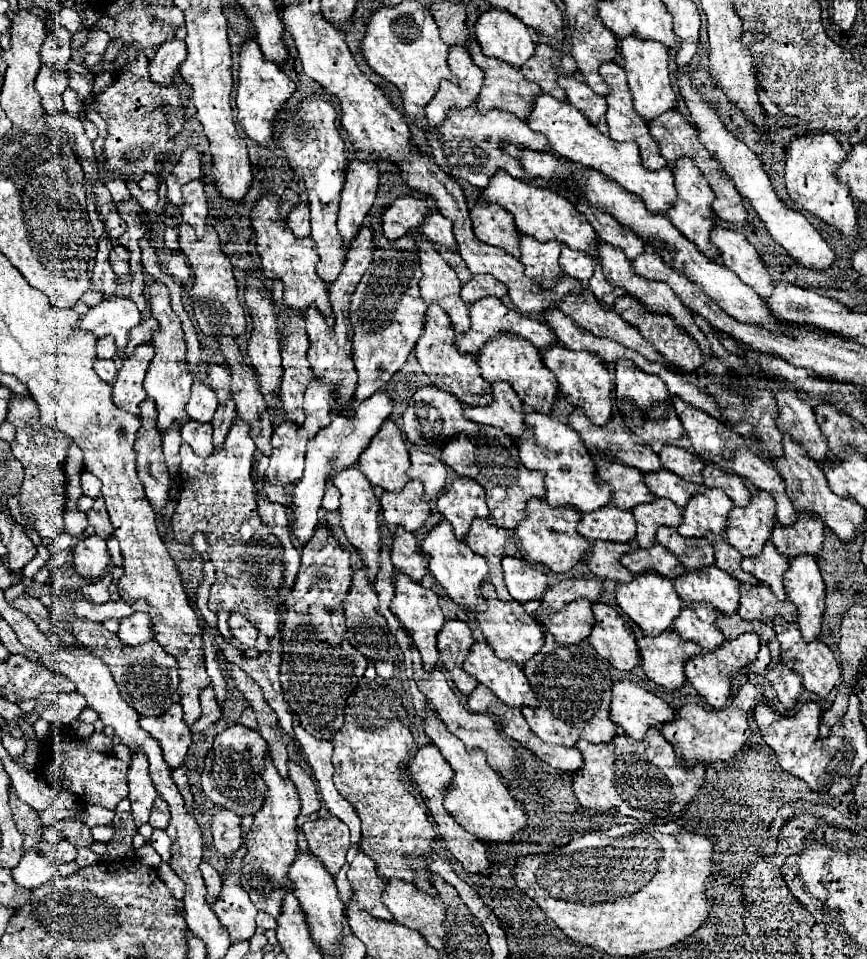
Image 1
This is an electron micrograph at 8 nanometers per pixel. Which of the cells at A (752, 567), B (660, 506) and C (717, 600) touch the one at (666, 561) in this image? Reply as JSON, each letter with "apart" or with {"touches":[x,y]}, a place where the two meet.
{"A":"apart","B":{"touches":[647,547]},"C":{"touches":[680,576]}}

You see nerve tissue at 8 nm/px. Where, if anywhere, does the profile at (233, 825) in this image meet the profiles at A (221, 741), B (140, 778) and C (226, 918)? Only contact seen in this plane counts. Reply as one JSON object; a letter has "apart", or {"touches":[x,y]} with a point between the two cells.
{"A":{"touches":[229,809]},"B":"apart","C":{"touches":[237,848]}}

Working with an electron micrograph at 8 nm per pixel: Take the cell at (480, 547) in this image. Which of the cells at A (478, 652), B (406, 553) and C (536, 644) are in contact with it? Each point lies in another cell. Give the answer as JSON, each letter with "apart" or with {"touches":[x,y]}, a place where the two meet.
{"A":"apart","B":"apart","C":{"touches":[503,600]}}

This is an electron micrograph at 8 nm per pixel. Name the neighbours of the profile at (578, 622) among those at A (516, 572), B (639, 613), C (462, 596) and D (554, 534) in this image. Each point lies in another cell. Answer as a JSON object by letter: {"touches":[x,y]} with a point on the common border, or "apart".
{"A":{"touches":[529,601]},"B":"apart","C":"apart","D":"apart"}

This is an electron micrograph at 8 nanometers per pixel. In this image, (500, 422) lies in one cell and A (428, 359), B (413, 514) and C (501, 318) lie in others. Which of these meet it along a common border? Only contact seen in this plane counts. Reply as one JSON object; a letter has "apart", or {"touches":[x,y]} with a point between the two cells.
{"A":{"touches":[483,405]},"B":"apart","C":"apart"}

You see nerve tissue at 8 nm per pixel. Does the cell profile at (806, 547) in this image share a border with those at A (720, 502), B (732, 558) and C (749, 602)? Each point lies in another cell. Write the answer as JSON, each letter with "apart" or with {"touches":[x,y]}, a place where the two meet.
{"A":"apart","B":"apart","C":"apart"}

